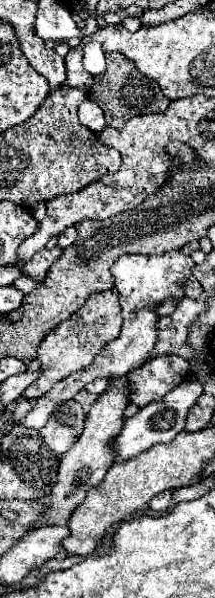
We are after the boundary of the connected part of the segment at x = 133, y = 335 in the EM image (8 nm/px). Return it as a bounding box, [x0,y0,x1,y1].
[24,251,194,429]

